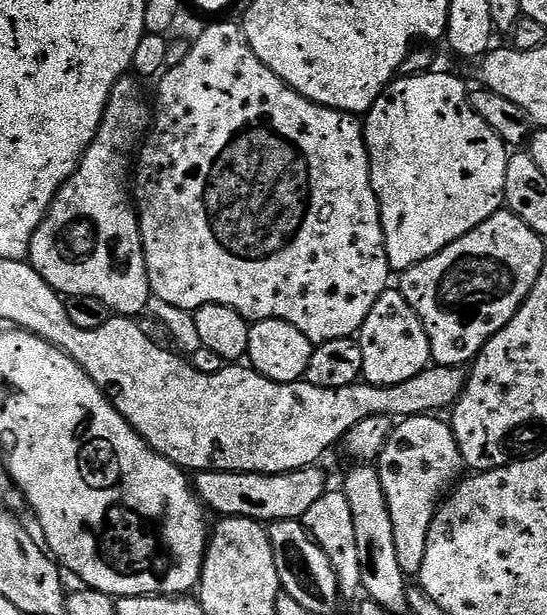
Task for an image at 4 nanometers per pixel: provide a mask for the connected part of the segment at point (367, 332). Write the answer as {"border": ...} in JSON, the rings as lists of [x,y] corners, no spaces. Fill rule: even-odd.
{"border":[[[386,288],[375,300],[375,308],[359,331],[363,348],[363,378],[370,386],[394,386],[419,376],[431,365],[433,353],[427,332],[411,304],[403,297],[400,289]]]}

